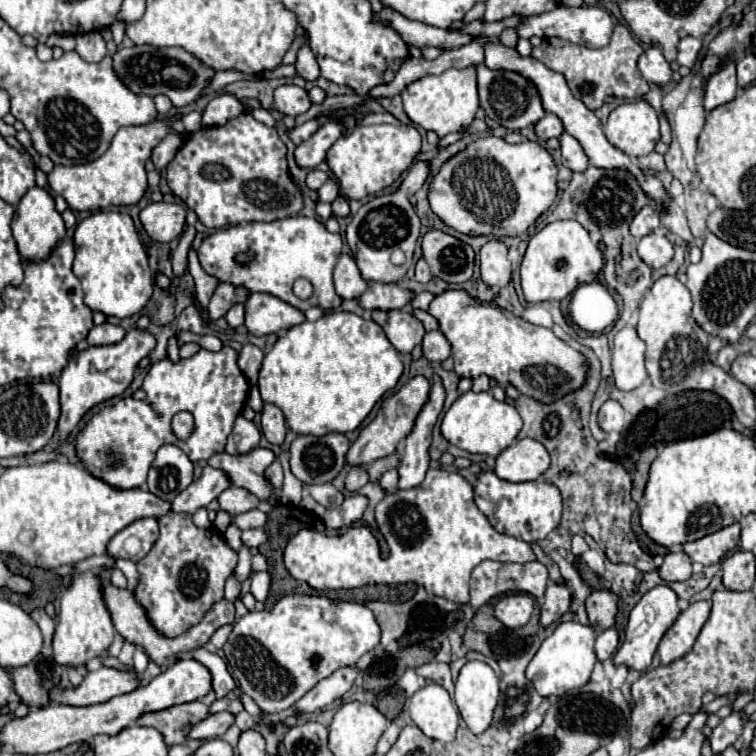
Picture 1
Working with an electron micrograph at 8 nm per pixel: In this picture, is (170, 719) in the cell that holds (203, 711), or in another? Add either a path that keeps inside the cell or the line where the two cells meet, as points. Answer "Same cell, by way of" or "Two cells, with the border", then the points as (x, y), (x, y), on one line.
Same cell, by way of (186, 708)

